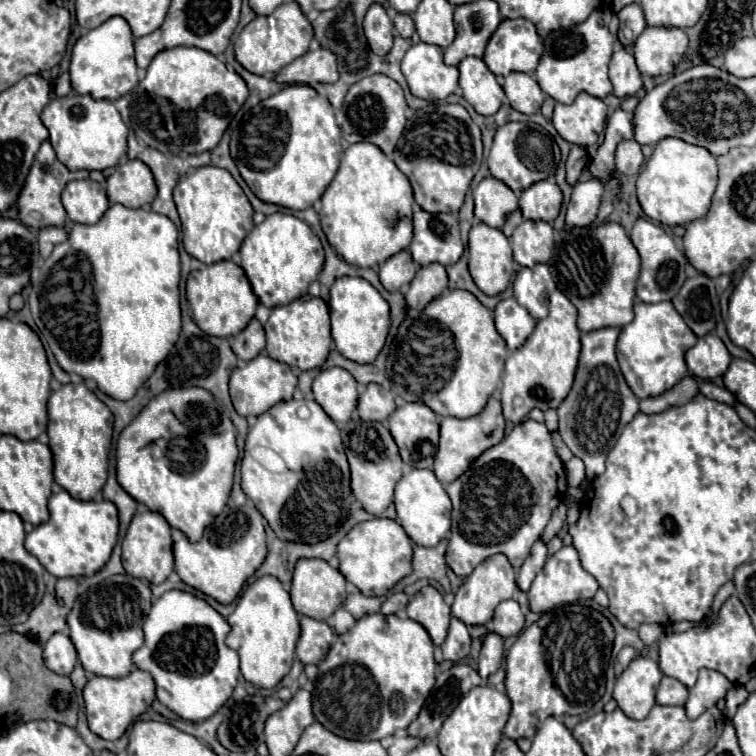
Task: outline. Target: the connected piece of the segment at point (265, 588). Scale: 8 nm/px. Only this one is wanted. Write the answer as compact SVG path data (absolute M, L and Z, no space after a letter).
M261 576L245 588L245 592L241 594L241 598L237 602L235 612L227 618L227 622L231 624L231 632L225 642L231 650L235 650L239 654L243 678L259 688L275 688L289 674L295 644L299 640L299 614L295 612L295 608L291 604L289 592L281 586L281 582L275 576Z

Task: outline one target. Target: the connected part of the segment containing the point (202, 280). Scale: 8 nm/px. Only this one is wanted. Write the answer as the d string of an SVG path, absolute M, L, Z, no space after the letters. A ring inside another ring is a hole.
M221 260L205 266L203 270L195 270L187 278L187 300L193 310L193 318L203 332L211 336L235 336L239 334L255 316L259 298L253 294L249 278L241 266L231 260Z

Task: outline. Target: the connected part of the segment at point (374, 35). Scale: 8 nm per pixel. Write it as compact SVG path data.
M381 4L369 6L365 20L363 20L363 32L365 32L367 42L375 54L385 56L391 50L391 46L393 46L393 22Z

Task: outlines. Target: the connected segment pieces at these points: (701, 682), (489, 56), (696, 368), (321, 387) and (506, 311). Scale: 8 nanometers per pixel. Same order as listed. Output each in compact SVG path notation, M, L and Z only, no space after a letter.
M703 668L699 672L697 684L693 688L689 688L689 700L685 704L687 716L697 718L701 712L715 706L717 700L725 698L727 690L731 690L731 688L733 688L733 684L721 672Z
M503 20L491 36L483 60L495 76L507 76L509 72L531 74L541 58L541 48L543 44L529 20Z
M703 336L697 344L685 354L685 362L689 370L701 380L713 380L723 376L727 366L731 364L731 354L719 336Z
M345 368L321 370L313 380L313 394L337 424L347 422L357 408L357 382Z
M515 298L501 300L495 308L495 326L509 350L517 350L533 332L535 320L529 316L525 308L517 304Z

